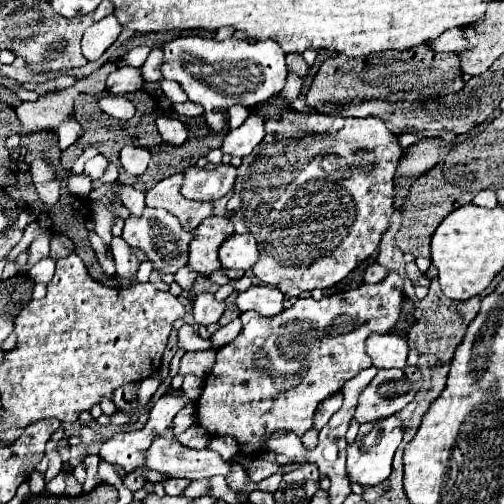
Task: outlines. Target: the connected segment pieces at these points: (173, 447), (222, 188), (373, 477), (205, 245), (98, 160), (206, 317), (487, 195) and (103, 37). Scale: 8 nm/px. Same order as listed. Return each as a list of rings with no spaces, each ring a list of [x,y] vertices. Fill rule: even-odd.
[[[157,438],[151,444],[151,450],[147,450],[145,466],[173,478],[189,480],[203,480],[213,474],[229,474],[229,462],[225,462],[217,452],[207,448],[187,448],[173,438]]]
[[[207,164],[203,168],[191,166],[185,172],[185,182],[181,194],[191,200],[217,200],[225,196],[237,176],[237,170],[231,164]]]
[[[389,416],[377,422],[365,422],[359,428],[359,434],[353,444],[347,446],[347,476],[351,482],[357,484],[377,484],[389,478],[391,474],[391,460],[397,446],[403,440],[403,422]]]
[[[225,216],[205,218],[195,228],[195,238],[189,246],[187,266],[201,276],[207,276],[213,270],[219,270],[221,262],[217,258],[217,248],[231,234],[233,234],[233,226],[229,224],[229,220]]]
[[[97,154],[95,158],[91,158],[85,164],[85,172],[91,176],[91,180],[97,180],[101,176],[101,172],[105,170],[105,166],[107,166],[107,158],[103,154]]]
[[[199,294],[199,296],[195,296],[193,316],[195,316],[197,324],[209,326],[213,322],[219,322],[223,310],[225,310],[225,302],[215,300],[213,294]]]
[[[481,190],[481,192],[473,198],[473,204],[483,206],[483,208],[493,208],[493,206],[497,206],[495,192],[493,192],[493,190]]]
[[[113,14],[95,22],[83,34],[83,40],[81,40],[83,56],[87,60],[97,60],[117,40],[119,32],[121,32],[121,24]]]

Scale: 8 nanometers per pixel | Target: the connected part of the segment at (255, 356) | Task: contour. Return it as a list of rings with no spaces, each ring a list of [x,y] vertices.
[[[389,272],[377,284],[363,284],[329,298],[299,298],[289,310],[283,310],[273,318],[243,312],[243,328],[239,336],[217,350],[215,366],[209,372],[203,392],[197,400],[197,423],[211,434],[235,436],[239,450],[251,456],[267,450],[267,432],[291,430],[297,436],[303,436],[305,430],[313,428],[313,414],[319,402],[339,392],[347,380],[371,366],[371,358],[365,354],[365,338],[373,332],[389,332],[395,326],[401,312],[401,298],[403,278],[397,272]]]

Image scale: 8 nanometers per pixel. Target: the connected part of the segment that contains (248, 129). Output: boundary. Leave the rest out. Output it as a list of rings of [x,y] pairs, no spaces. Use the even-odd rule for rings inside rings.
[[[251,114],[239,128],[227,132],[221,150],[223,150],[223,154],[243,158],[253,152],[253,148],[263,140],[263,136],[265,136],[263,118],[257,114]]]

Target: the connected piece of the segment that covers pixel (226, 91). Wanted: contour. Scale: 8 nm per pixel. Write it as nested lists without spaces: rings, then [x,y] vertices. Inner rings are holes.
[[[185,36],[163,46],[165,62],[161,66],[163,78],[175,80],[183,86],[191,102],[201,104],[207,112],[229,110],[231,106],[253,106],[281,92],[287,78],[285,54],[275,40],[249,42],[241,38],[227,38],[223,42]]]

